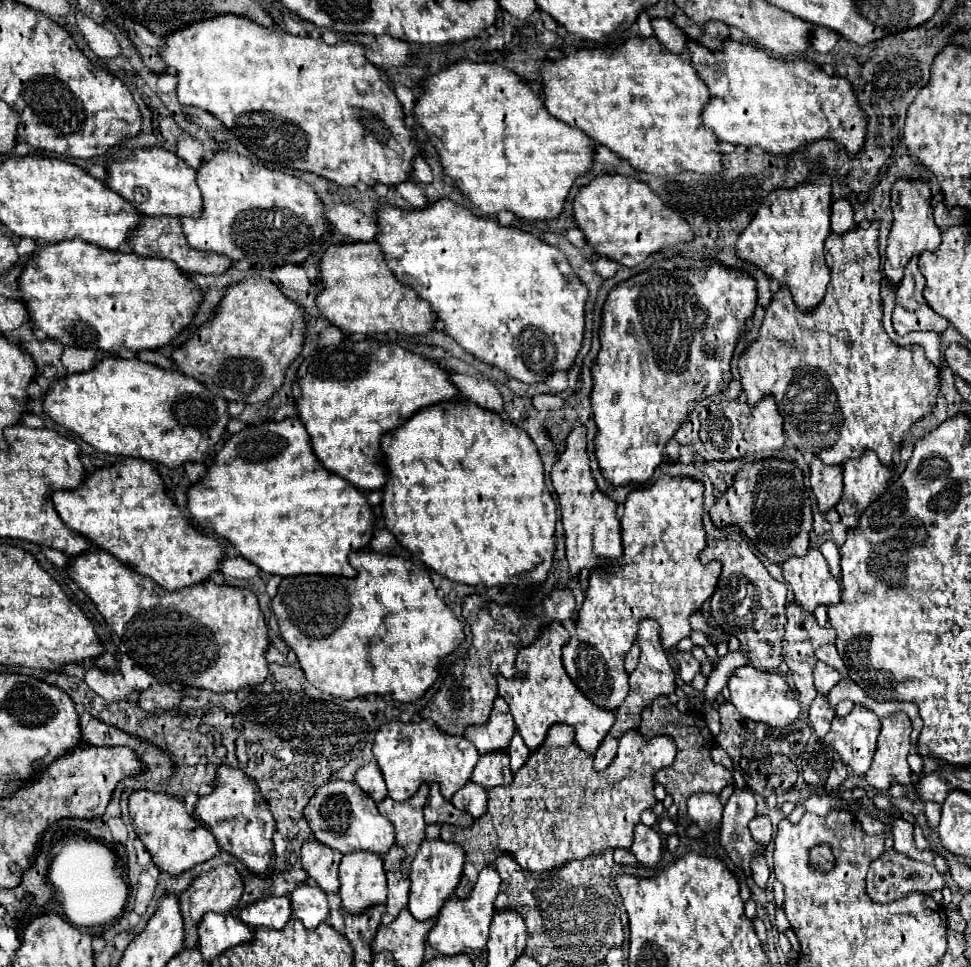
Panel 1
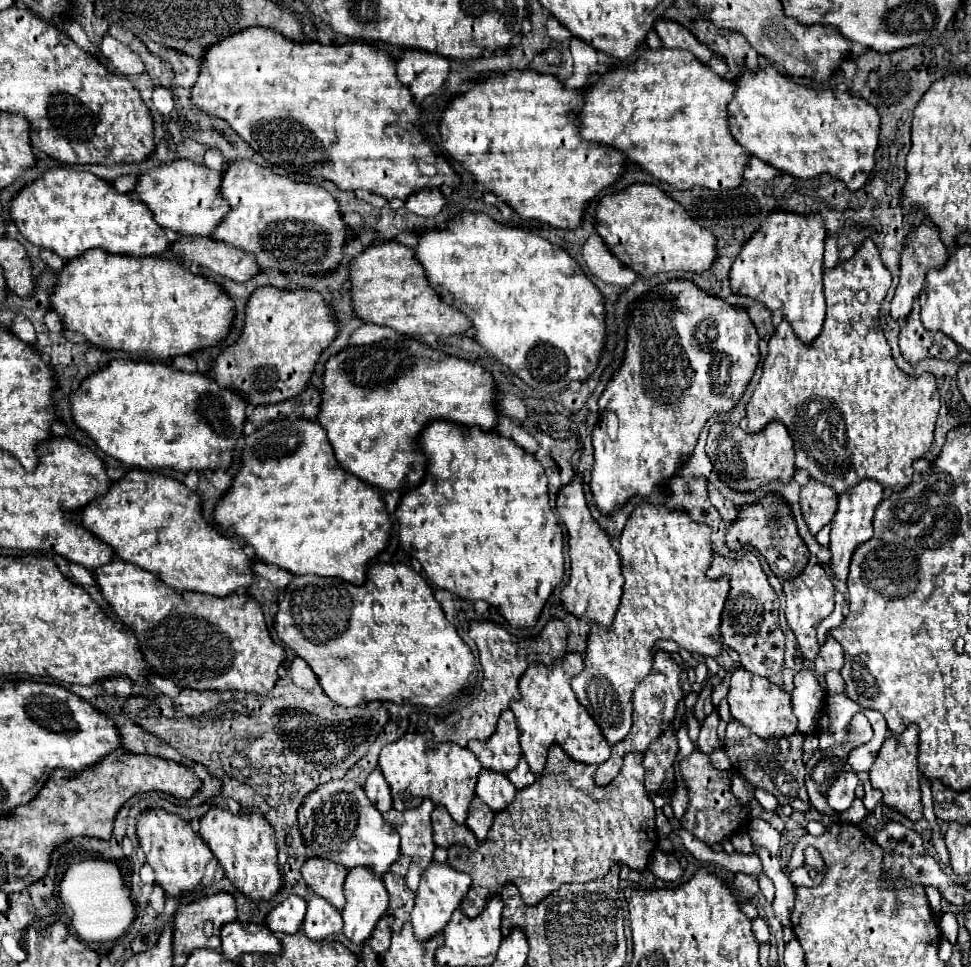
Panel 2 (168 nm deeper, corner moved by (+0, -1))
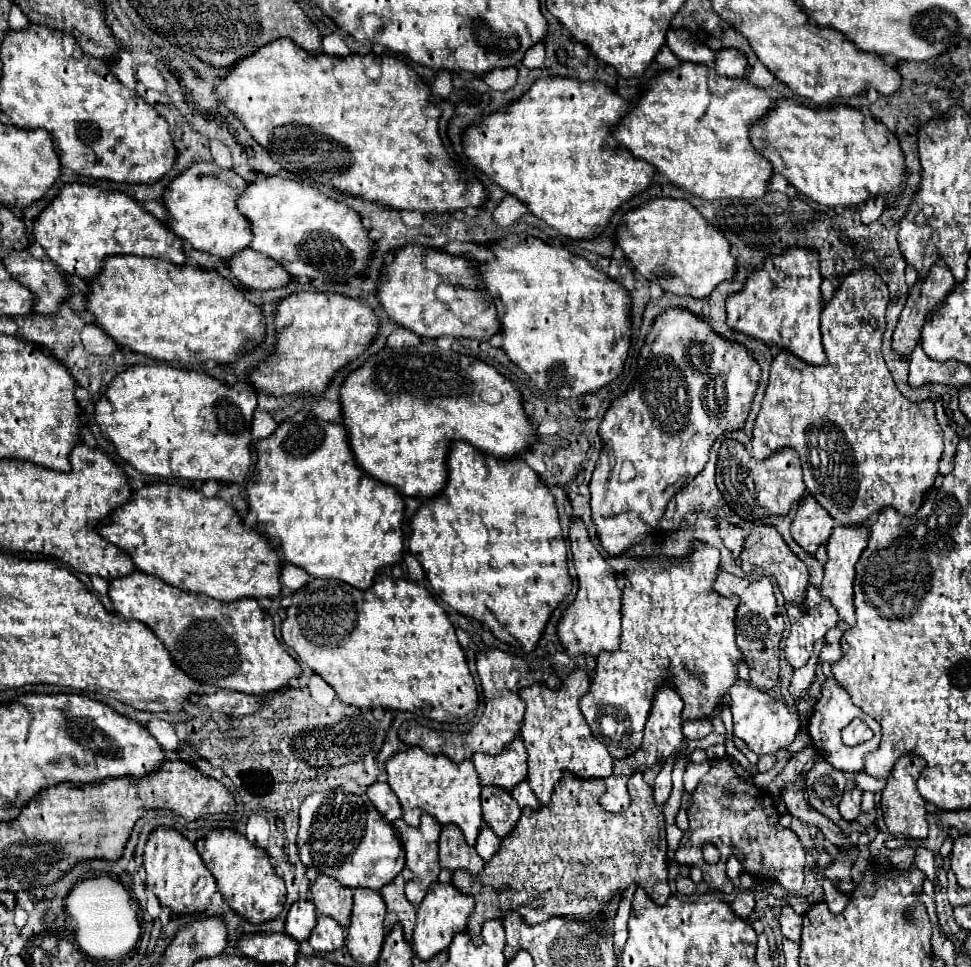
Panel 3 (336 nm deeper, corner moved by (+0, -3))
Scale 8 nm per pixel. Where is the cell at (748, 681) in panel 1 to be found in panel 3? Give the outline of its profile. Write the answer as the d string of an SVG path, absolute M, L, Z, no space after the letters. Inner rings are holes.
M737 681L729 691L729 705L733 713L735 729L733 733L747 743L747 747L757 755L775 755L781 747L789 747L799 731L799 713L795 707L771 697L769 693Z

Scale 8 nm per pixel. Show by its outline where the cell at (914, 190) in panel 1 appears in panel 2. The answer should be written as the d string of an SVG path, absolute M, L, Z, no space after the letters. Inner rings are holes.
M923 221L915 235L909 237L905 241L905 249L903 249L903 255L901 255L901 279L899 279L899 285L897 285L897 293L891 301L891 317L895 321L905 321L913 309L913 301L921 295L923 291L923 285L925 285L925 275L929 269L937 269L937 267L943 267L947 263L947 251L945 251L945 245L941 243L939 239L939 231L929 223L929 221Z

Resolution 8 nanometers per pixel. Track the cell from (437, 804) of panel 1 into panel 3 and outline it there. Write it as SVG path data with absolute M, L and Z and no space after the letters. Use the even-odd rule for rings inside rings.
M455 825L441 827L441 837L439 837L439 863L445 869L467 869L471 873L479 873L483 869L483 861L479 859L477 851L467 845L463 839L463 833Z

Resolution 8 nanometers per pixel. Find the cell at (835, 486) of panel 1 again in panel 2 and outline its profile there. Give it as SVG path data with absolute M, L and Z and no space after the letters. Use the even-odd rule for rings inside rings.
M809 481L799 495L801 513L809 527L811 535L817 535L821 527L831 523L837 511L837 497L827 489L827 485L819 485L817 481Z

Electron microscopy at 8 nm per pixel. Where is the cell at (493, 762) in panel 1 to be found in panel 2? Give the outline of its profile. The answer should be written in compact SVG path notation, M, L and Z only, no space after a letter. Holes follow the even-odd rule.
M481 771L479 781L477 781L477 797L481 797L495 813L507 809L515 797L517 789L507 781L507 775L501 773L489 773Z

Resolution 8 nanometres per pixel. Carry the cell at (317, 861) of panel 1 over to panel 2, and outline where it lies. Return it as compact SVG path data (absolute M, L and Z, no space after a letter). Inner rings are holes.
M313 857L303 865L301 873L307 887L313 889L315 895L329 901L337 911L343 911L345 907L343 883L347 877L347 869L343 869L343 865L335 865L331 861Z

